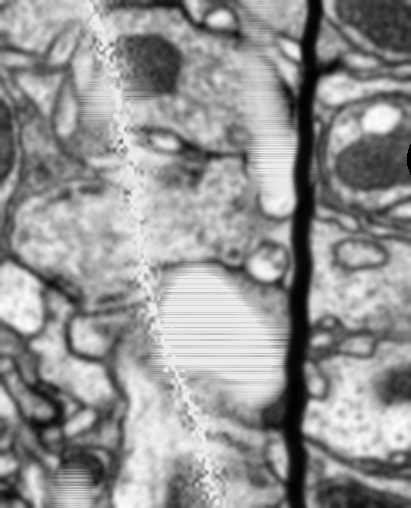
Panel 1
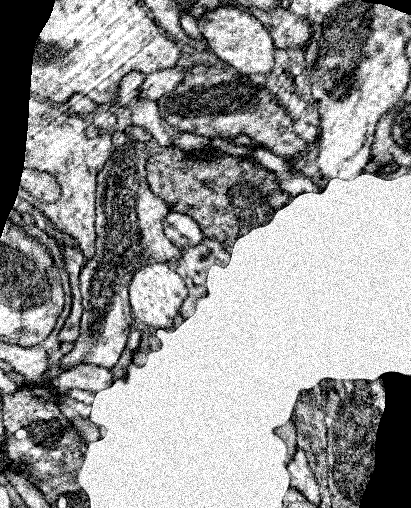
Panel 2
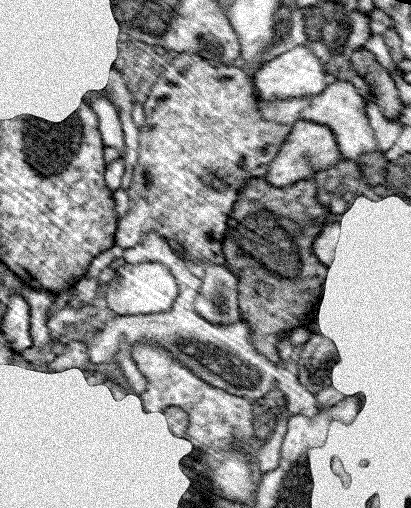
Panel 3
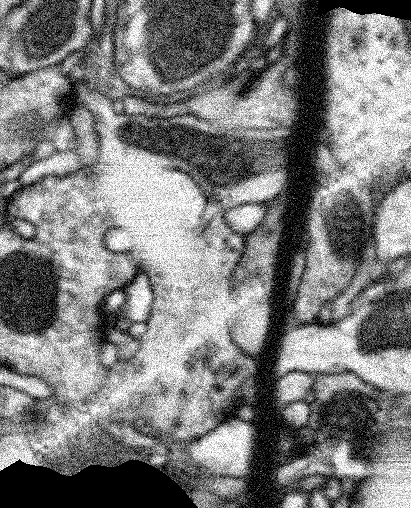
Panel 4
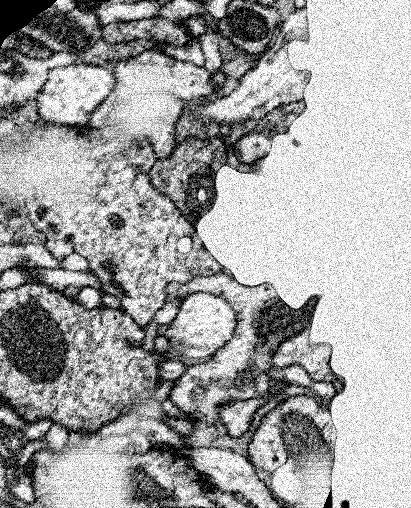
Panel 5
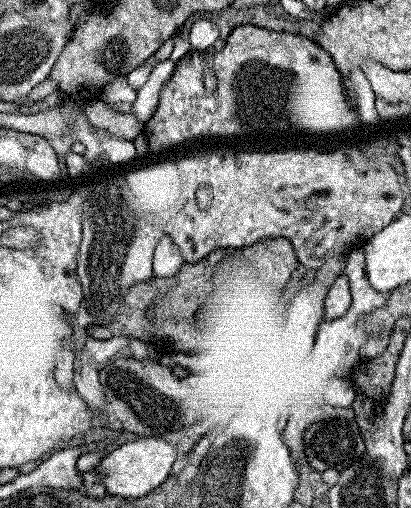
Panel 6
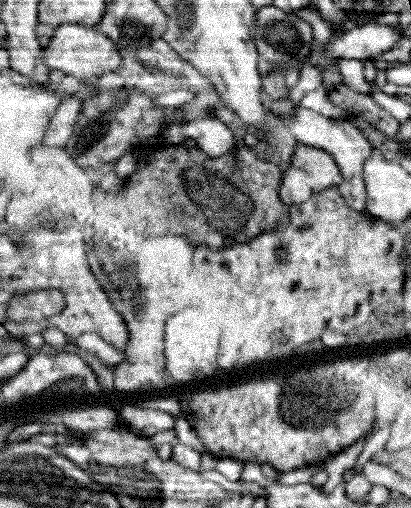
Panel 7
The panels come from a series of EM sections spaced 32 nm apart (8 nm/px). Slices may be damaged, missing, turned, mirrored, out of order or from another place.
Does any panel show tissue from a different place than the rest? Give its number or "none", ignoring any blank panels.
none

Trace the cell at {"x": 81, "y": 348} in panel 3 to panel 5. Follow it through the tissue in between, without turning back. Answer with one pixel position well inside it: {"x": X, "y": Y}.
{"x": 238, "y": 418}

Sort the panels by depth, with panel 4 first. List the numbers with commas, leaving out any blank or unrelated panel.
4, 6, 2, 1, 5, 7, 3

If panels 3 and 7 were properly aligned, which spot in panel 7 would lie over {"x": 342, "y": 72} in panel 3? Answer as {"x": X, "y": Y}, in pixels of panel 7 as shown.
{"x": 379, "y": 141}

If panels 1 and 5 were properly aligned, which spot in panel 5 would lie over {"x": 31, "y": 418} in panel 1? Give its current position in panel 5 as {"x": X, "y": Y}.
{"x": 172, "y": 21}

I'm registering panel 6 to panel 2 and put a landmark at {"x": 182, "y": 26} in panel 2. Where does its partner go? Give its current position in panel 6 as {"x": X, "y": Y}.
{"x": 81, "y": 458}

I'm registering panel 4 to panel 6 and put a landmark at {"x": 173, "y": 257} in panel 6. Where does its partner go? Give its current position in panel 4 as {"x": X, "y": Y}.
{"x": 242, "y": 226}

